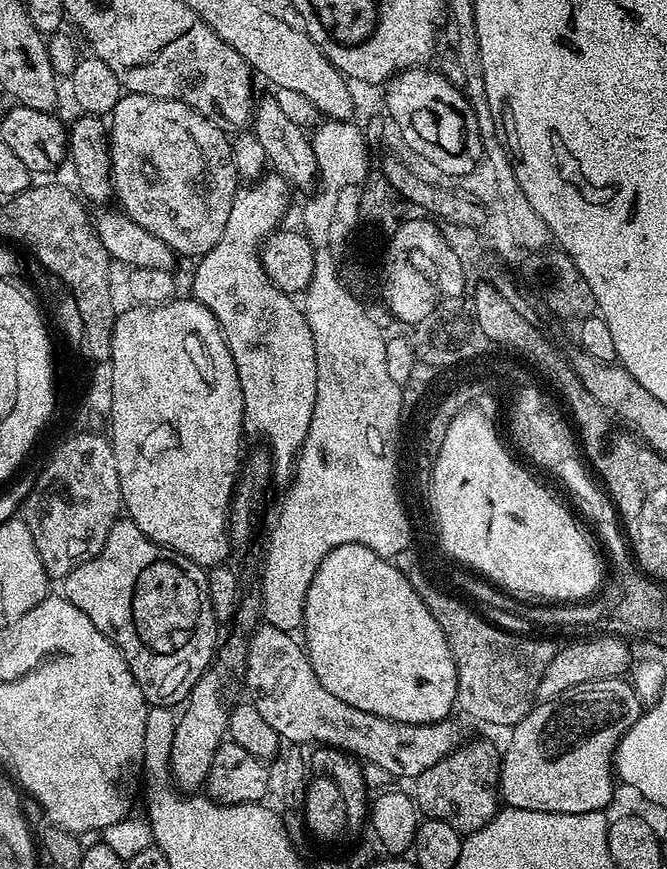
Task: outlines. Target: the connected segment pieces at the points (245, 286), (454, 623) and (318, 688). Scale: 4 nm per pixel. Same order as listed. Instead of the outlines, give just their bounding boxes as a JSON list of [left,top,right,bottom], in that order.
[[191,174,318,485],[394,552,557,726],[243,623,458,776]]

